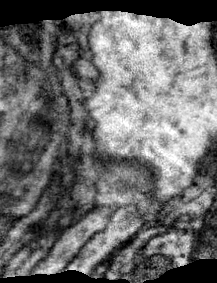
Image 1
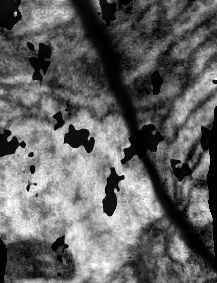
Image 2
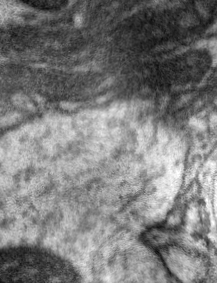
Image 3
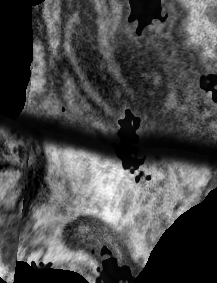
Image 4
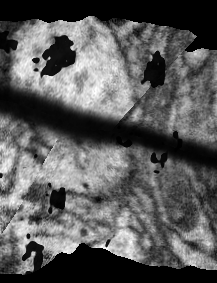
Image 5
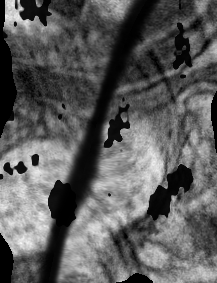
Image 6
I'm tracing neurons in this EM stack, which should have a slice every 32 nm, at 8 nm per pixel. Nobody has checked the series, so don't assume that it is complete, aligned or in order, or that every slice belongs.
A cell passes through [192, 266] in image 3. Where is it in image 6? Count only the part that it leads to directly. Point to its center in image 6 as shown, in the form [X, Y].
[151, 256]

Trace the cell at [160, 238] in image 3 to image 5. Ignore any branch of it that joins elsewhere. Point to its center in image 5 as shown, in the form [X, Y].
[23, 134]

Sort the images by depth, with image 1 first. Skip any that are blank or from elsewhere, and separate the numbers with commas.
1, 2, 4, 6, 5, 3

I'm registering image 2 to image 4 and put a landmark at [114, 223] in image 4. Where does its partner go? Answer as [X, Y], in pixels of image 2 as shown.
[45, 234]

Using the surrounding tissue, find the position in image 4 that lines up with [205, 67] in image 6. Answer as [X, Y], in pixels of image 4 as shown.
[46, 22]

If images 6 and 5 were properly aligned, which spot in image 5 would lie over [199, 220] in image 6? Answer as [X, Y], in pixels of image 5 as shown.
[8, 244]

